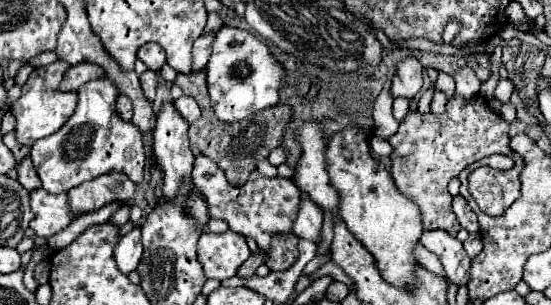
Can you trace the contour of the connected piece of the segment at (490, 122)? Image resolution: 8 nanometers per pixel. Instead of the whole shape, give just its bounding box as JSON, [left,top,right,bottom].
[388,94,514,236]

